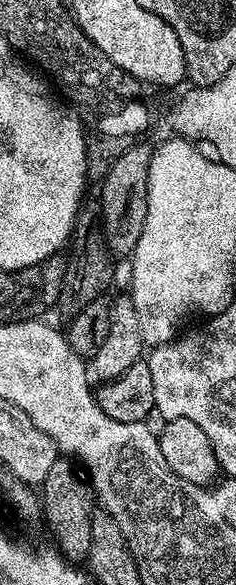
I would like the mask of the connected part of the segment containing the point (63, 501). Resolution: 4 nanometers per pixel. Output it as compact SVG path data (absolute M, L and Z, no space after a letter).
M58 458L45 481L39 485L39 495L43 521L57 539L55 544L61 555L70 562L84 561L91 550L91 518L95 511L95 497L88 479L72 459Z

